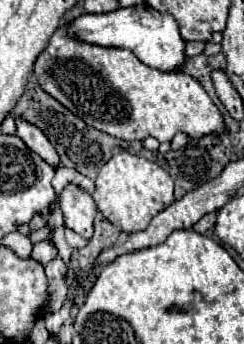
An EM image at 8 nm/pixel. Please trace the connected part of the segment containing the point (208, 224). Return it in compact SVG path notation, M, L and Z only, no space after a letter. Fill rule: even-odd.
M208 213L208 215L204 215L192 229L194 229L196 233L206 233L206 231L214 229L214 223L216 223L216 213Z

